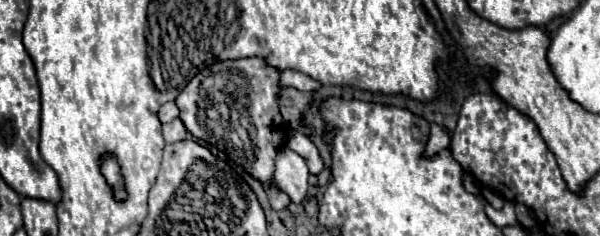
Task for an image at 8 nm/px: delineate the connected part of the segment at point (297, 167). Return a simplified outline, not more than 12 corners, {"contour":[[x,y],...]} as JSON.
{"contour":[[290,148],[276,158],[276,182],[294,204],[308,200],[308,162]]}

